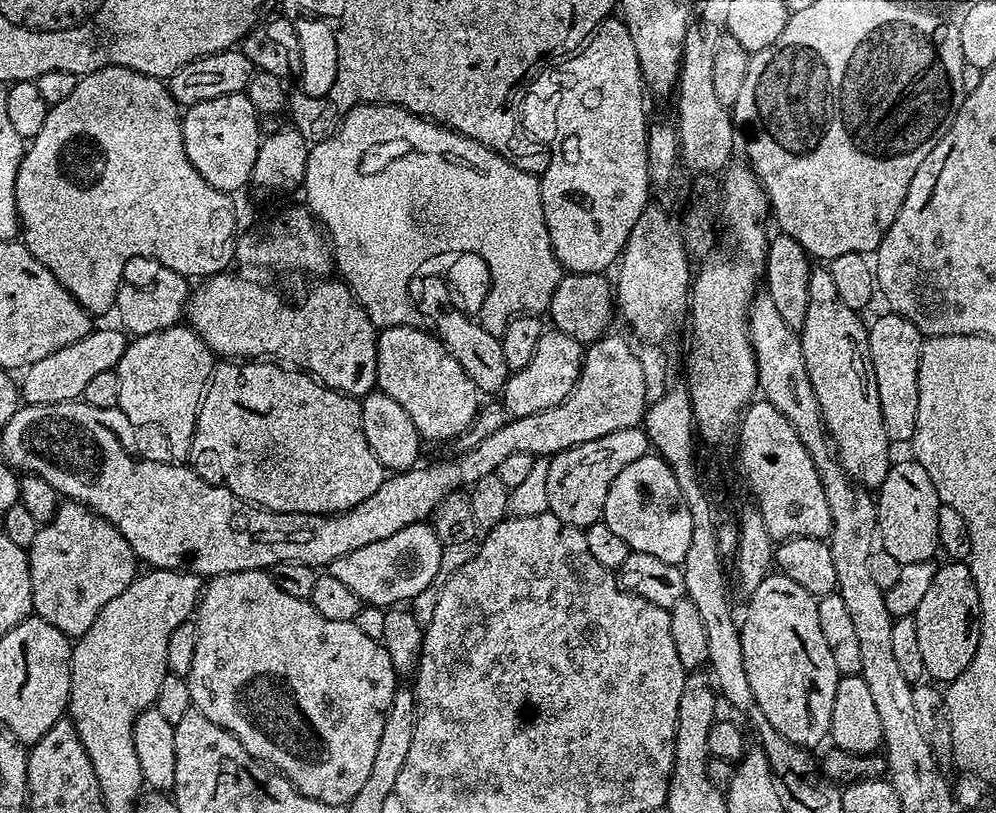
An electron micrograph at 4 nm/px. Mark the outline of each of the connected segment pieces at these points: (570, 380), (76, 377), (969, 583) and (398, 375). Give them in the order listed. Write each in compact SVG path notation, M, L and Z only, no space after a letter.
M545 330L538 338L534 358L530 358L522 370L511 373L504 384L502 403L509 417L538 414L547 408L558 406L574 390L580 377L580 367L584 361L585 345L579 344L570 334L555 330Z
M116 326L99 328L88 332L86 338L70 346L62 346L62 350L54 350L54 354L46 354L46 358L38 358L38 362L23 369L22 379L18 384L23 403L57 404L79 400L83 397L87 384L97 374L113 371L126 350L129 337Z
M964 562L941 563L915 615L924 671L933 681L950 682L972 664L980 637L979 614L978 590L971 567Z
M399 324L383 329L377 335L376 388L394 398L394 402L410 414L410 422L414 422L425 441L455 441L472 426L478 407L478 393L474 382L470 382L466 370L458 366L444 341L424 330L420 326Z

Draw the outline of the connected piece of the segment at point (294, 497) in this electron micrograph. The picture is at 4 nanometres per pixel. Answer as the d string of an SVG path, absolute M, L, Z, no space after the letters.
M248 358L243 362L220 362L213 367L212 379L208 382L204 399L200 401L200 413L196 419L196 433L192 436L192 452L196 454L198 454L198 452L209 452L209 454L216 459L217 466L220 467L220 476L224 479L221 480L223 487L229 488L238 498L247 500L250 504L268 508L271 512L322 512L325 514L339 514L350 510L354 506L358 506L358 502L366 502L366 498L370 498L370 494L374 494L374 490L378 490L378 486L382 486L382 482L386 478L386 470L380 465L378 458L374 458L374 454L366 442L366 434L362 430L362 422L360 421L360 400L346 396L343 392L336 392L333 388L328 388L307 371L297 370L295 367L285 366L283 363L273 362L267 358Z

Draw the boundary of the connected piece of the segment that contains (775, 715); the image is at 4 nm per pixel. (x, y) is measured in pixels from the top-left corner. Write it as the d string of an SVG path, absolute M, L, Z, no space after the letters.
M769 574L747 600L748 613L744 620L742 616L740 641L750 690L754 690L766 722L782 738L815 749L815 744L829 739L834 694L841 677L830 655L830 646L822 638L822 626L818 626L817 597L802 590L798 582L790 582L790 578Z

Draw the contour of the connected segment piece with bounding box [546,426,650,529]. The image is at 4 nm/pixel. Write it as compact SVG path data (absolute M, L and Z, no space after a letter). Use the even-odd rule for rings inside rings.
M637 426L634 428L627 428L626 430L620 430L620 434L610 434L610 438L604 436L600 438L600 442L594 442L596 444L612 444L612 460L598 460L596 454L592 454L590 448L596 448L596 446L590 446L590 442L582 442L580 445L584 448L582 454L570 454L566 456L566 450L555 453L549 462L549 473L546 479L546 491L549 499L548 511L553 512L554 515L562 522L566 522L570 526L575 528L589 528L594 522L598 522L604 514L604 507L606 506L606 494L610 494L610 482L614 482L614 478L618 478L618 468L620 466L626 466L626 462L630 462L630 458L642 458L649 455L650 445L648 443L648 435L645 434L643 427ZM572 458L582 458L580 462L588 464L588 460L592 462L598 462L592 464L592 466L574 466L572 468Z

